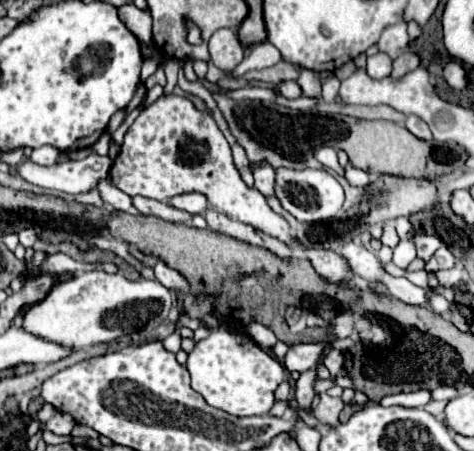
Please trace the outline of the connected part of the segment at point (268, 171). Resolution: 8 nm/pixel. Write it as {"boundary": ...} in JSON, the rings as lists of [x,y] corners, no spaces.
{"boundary":[[[267,163],[257,165],[253,177],[257,191],[261,191],[265,197],[275,197],[275,171]]]}

